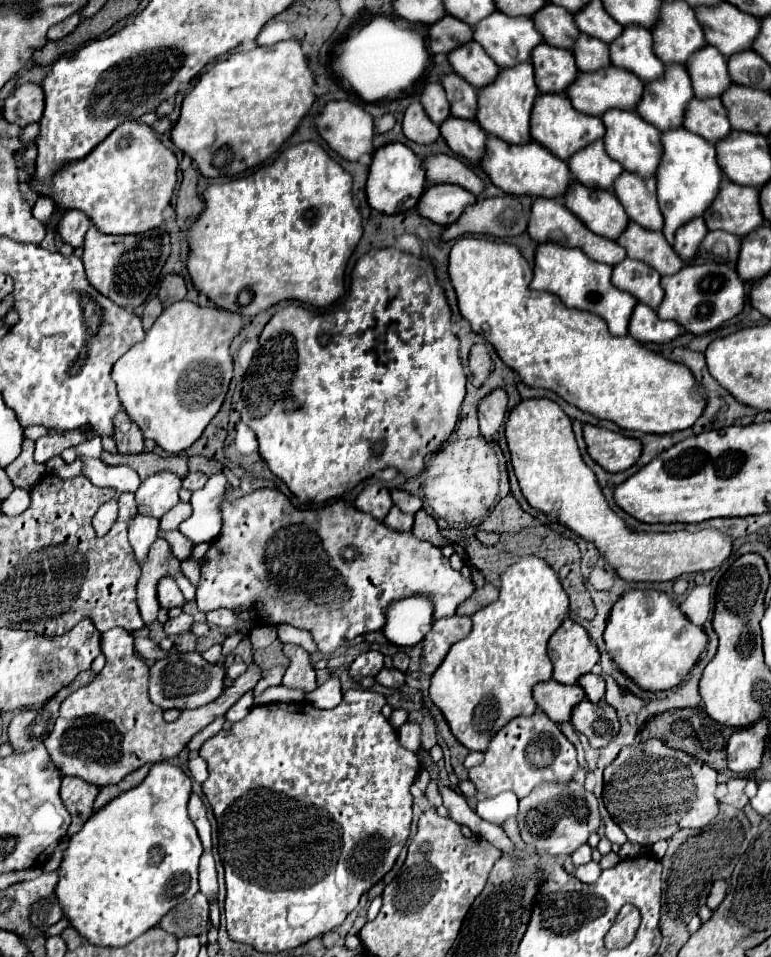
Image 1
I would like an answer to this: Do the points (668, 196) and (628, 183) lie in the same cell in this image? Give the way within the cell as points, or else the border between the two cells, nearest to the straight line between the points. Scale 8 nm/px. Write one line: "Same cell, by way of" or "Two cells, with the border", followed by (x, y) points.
Two cells, with the border (654, 177), (656, 179), (656, 192), (658, 197), (658, 204), (661, 213), (664, 217), (664, 227), (662, 231)

